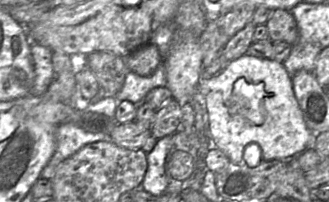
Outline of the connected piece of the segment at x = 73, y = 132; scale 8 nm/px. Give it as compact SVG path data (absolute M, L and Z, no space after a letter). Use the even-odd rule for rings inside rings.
M74 123L58 126L56 130L56 149L47 165L40 173L41 178L51 179L57 166L72 156L83 146L99 141L110 140L109 134L88 132Z

